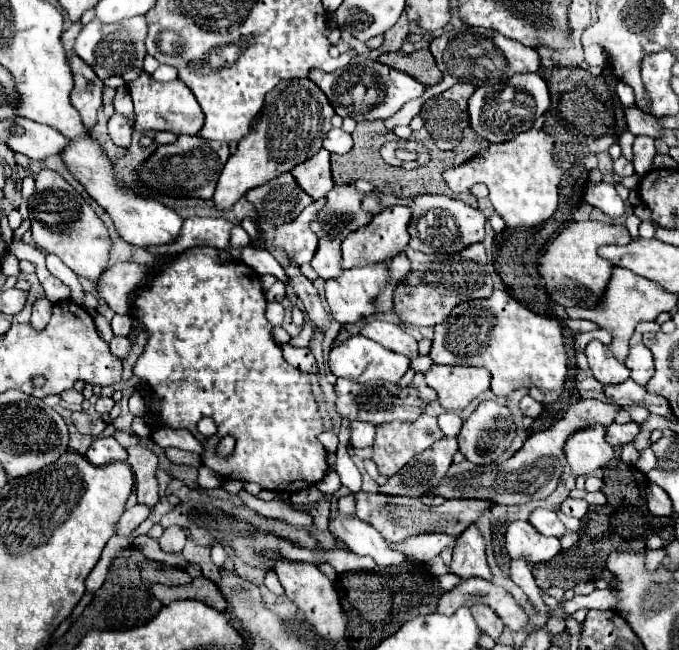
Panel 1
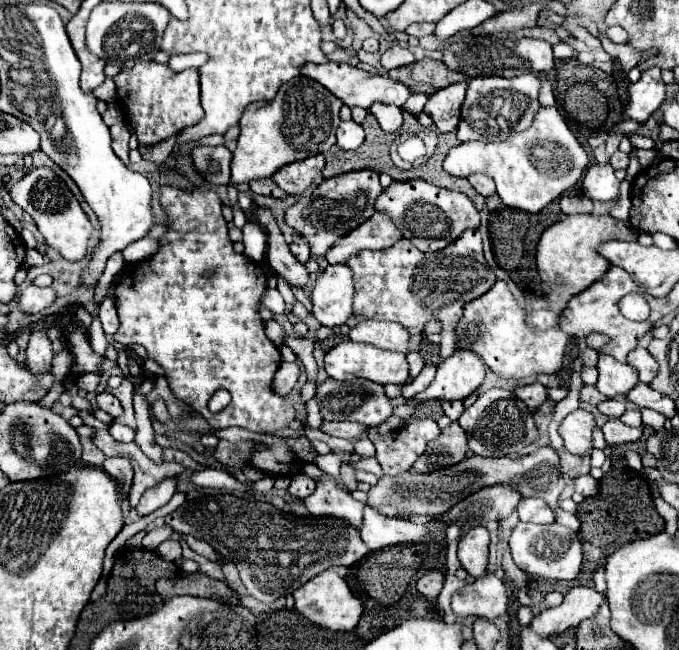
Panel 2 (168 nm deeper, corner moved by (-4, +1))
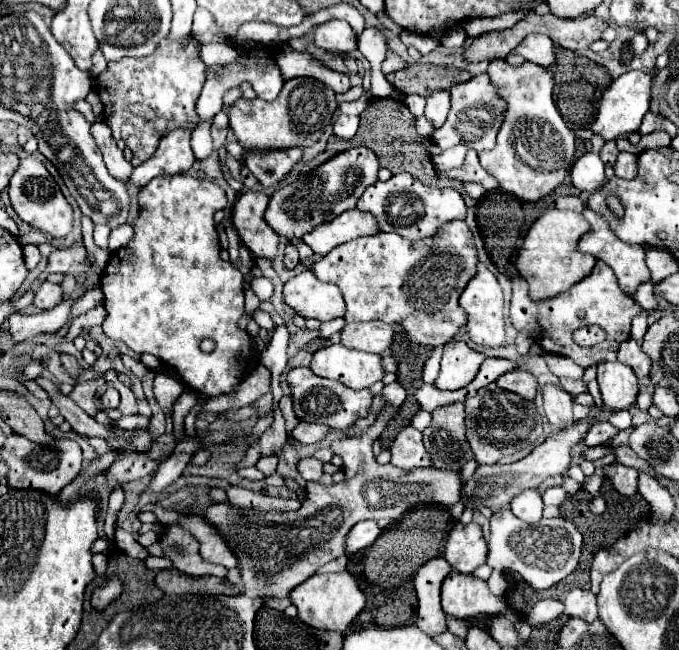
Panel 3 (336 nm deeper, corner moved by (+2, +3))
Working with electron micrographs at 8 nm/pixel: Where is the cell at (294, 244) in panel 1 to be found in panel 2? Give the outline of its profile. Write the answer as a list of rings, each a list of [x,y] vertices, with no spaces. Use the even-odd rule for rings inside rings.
[[[296,235],[296,237],[294,237],[294,241],[292,241],[292,255],[298,257],[300,263],[306,263],[306,261],[308,261],[308,257],[310,257],[310,247],[308,247],[306,237],[302,237],[302,235]]]

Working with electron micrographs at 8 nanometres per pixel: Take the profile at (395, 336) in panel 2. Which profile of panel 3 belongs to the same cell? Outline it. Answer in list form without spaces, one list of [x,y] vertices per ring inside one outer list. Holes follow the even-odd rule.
[[[368,321],[368,323],[352,323],[342,329],[342,345],[368,351],[382,353],[390,347],[394,339],[394,331],[384,321]]]

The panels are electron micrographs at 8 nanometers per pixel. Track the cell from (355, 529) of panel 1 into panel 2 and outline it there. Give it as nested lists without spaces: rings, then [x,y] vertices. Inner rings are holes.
[[[322,473],[322,477],[316,481],[316,491],[304,499],[304,505],[316,517],[332,515],[348,523],[354,523],[356,529],[362,527],[364,503],[356,501],[348,491],[340,489],[336,479],[328,473]]]

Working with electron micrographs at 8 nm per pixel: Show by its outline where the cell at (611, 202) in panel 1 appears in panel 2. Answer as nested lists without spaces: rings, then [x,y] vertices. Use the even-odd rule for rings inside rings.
[[[598,163],[588,167],[582,187],[592,201],[614,201],[618,199],[620,181],[614,177],[614,169],[608,163]]]

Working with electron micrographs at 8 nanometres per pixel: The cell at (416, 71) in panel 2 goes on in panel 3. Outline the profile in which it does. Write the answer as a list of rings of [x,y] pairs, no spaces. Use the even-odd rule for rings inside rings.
[[[412,65],[386,75],[386,79],[402,95],[420,95],[420,97],[426,97],[430,91],[436,91],[436,89],[450,89],[452,85],[468,81],[470,77],[472,75],[466,69],[420,67],[420,65]]]

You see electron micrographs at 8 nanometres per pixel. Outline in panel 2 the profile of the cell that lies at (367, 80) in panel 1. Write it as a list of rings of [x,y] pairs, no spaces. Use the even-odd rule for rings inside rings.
[[[328,61],[324,65],[318,65],[318,63],[304,63],[300,67],[300,73],[304,77],[310,77],[318,83],[322,83],[328,91],[332,91],[338,99],[344,101],[344,105],[348,107],[354,107],[354,105],[360,105],[364,109],[370,109],[372,103],[380,101],[380,103],[388,103],[388,105],[396,105],[396,107],[402,107],[406,103],[406,99],[410,97],[410,89],[406,89],[406,85],[398,83],[398,81],[392,81],[392,79],[384,79],[380,75],[372,75],[372,73],[366,73],[358,67],[352,67],[348,63],[334,63],[334,61]]]

